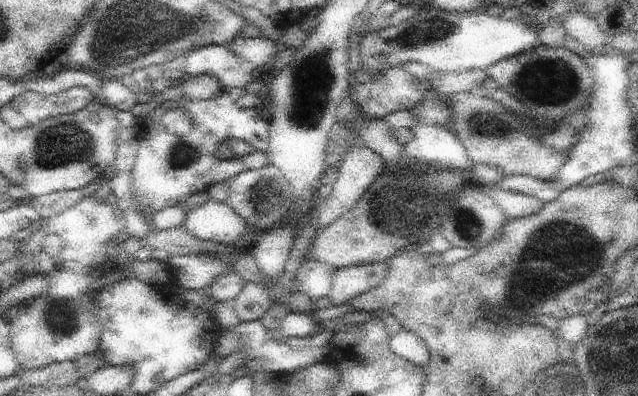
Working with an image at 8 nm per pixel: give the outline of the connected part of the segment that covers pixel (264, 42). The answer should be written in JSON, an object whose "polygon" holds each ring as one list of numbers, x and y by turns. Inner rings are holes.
{"polygon":[[240,34,229,46,234,53,240,54,242,59,248,59,250,63,262,67,268,62,273,62,276,55,276,45,276,42,263,35,247,39]]}

